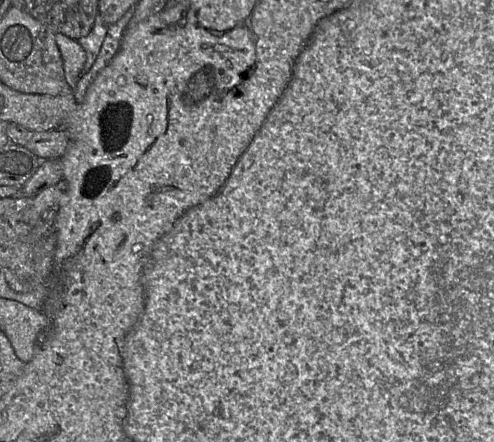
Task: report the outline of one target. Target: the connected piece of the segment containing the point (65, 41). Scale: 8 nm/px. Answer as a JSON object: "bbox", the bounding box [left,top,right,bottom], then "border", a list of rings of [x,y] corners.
{"bbox":[55,33,86,90],"border":[[[56,33],[55,41],[63,60],[65,80],[73,90],[81,77],[86,62],[86,52],[77,40],[62,33]]]}

